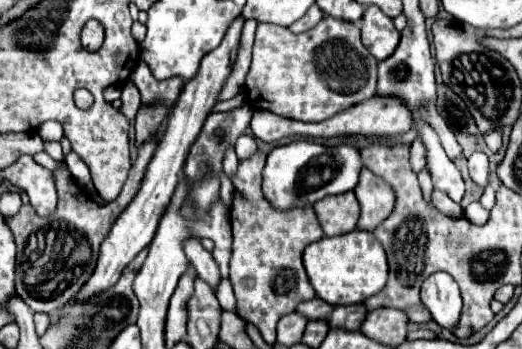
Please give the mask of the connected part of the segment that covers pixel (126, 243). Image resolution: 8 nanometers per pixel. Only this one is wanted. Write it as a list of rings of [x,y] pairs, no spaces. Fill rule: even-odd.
[[[239,17],[239,19],[235,19],[235,23],[231,23],[223,43],[215,51],[211,51],[203,57],[201,67],[199,67],[199,75],[191,83],[185,83],[171,115],[167,117],[165,133],[159,141],[159,145],[157,145],[157,151],[155,151],[149,167],[147,167],[147,175],[143,179],[143,185],[141,185],[139,193],[135,195],[133,203],[113,223],[111,233],[107,235],[107,239],[101,245],[99,263],[95,267],[95,273],[91,275],[89,283],[85,283],[83,289],[75,295],[75,299],[87,299],[87,297],[111,287],[119,279],[123,269],[135,259],[135,255],[151,243],[151,239],[157,231],[159,219],[161,219],[163,211],[167,209],[167,203],[171,201],[171,193],[177,187],[179,171],[183,169],[183,163],[187,159],[185,157],[187,149],[191,149],[191,143],[195,141],[195,135],[199,135],[199,127],[203,127],[203,119],[207,119],[211,107],[217,103],[217,95],[223,89],[223,81],[231,73],[231,65],[237,57],[241,29],[243,29],[243,19]]]

